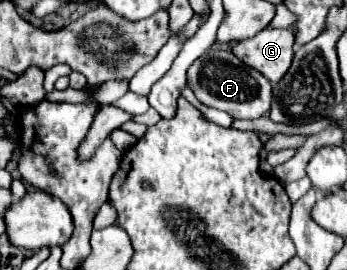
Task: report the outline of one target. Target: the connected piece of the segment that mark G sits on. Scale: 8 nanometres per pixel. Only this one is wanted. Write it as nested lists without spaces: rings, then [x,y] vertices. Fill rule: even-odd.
[[[264,29],[252,39],[238,41],[234,45],[234,55],[246,65],[258,69],[272,85],[276,85],[290,69],[294,51],[294,35],[288,29]]]

